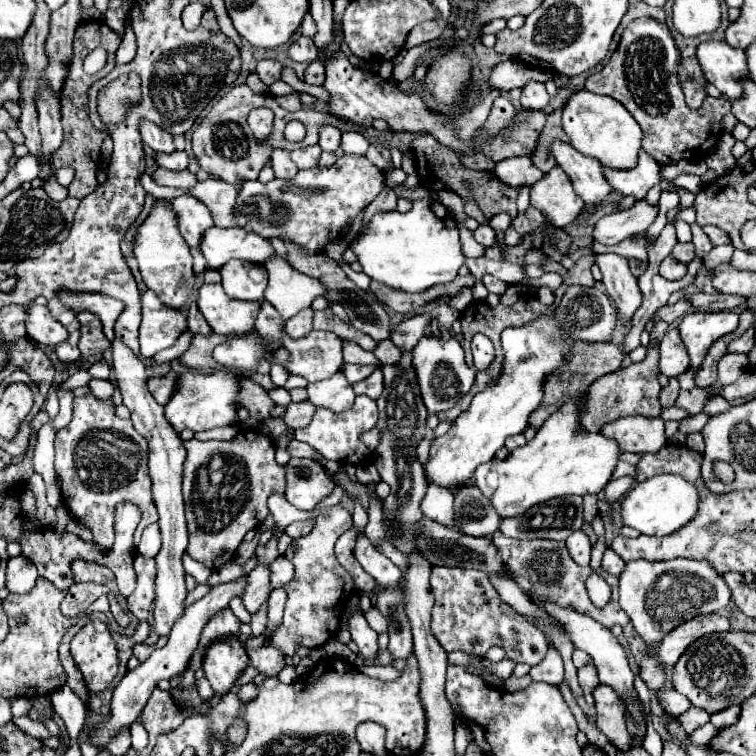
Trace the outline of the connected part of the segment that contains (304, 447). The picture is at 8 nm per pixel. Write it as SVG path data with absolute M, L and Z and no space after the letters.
M296 439L290 441L288 451L290 451L292 457L298 457L298 459L316 459L316 457L318 457L314 447L310 447L308 443L300 443L300 441L296 441Z

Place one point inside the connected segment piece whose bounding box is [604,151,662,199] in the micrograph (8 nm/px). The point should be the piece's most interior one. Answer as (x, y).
(637, 182)

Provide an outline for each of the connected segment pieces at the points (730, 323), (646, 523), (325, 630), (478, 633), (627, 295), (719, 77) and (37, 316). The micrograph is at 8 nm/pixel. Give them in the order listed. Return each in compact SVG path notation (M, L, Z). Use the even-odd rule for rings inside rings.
M694 311L682 317L682 323L678 325L680 337L688 349L690 355L690 369L682 375L678 375L680 387L682 389L692 389L694 387L694 373L698 365L704 361L710 345L736 331L738 327L738 315L734 311Z
M656 475L650 477L642 483L638 483L622 501L622 523L638 529L641 534L652 535L652 537L666 537L672 535L674 531L682 529L686 523L690 523L690 519L694 519L698 511L698 491L696 487L692 487L692 483L688 483L686 479L682 479L682 475Z
M326 507L316 519L314 529L310 535L294 539L286 549L286 557L294 563L296 573L294 579L286 585L288 587L288 603L284 609L284 621L280 629L272 635L272 643L280 649L285 656L296 654L299 645L302 647L320 647L332 637L330 617L336 613L342 599L348 599L354 589L354 579L350 573L338 563L334 555L334 543L338 537L352 527L352 515L342 507Z
M432 567L432 593L436 605L432 611L432 633L446 651L464 651L484 657L492 645L506 651L516 663L536 665L548 651L544 633L530 621L520 617L508 603L504 603L498 591L492 587L488 575L476 569L460 567Z
M596 253L596 265L604 275L604 285L620 317L630 321L642 303L637 279L631 274L628 260L614 253Z
M706 41L698 47L698 61L706 79L730 101L742 97L742 81L750 79L746 71L746 53L730 47L726 41Z
M36 303L30 305L26 329L28 329L30 339L34 339L36 343L42 343L42 345L48 345L52 349L68 339L66 327L50 315L50 309L40 307Z

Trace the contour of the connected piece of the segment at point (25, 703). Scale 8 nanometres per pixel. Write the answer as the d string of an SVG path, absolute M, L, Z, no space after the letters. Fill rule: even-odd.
M20 697L11 701L11 711L13 716L26 716L33 707L33 700Z

